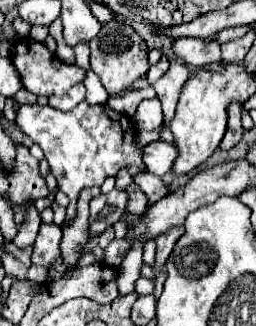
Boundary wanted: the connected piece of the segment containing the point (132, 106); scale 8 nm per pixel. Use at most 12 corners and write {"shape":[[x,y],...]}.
{"shape":[[149,85],[109,97],[116,112],[131,117],[142,100],[156,97]]}

